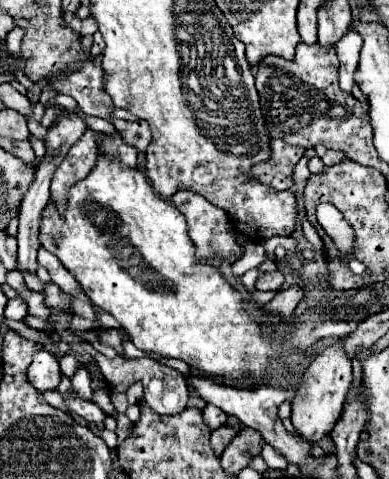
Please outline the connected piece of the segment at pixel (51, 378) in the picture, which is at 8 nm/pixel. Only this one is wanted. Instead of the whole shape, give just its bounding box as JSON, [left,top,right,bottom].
[27,350,61,392]

